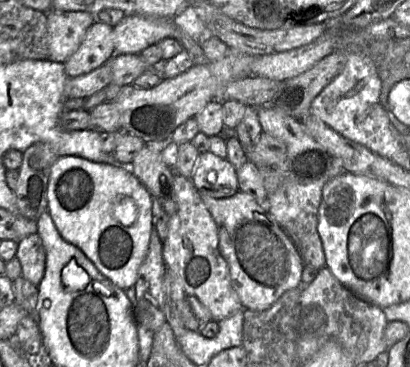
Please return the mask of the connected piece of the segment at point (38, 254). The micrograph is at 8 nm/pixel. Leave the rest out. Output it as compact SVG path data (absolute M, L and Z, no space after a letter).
M33 233L18 242L16 257L22 268L22 276L38 286L46 263L46 252L38 233Z

